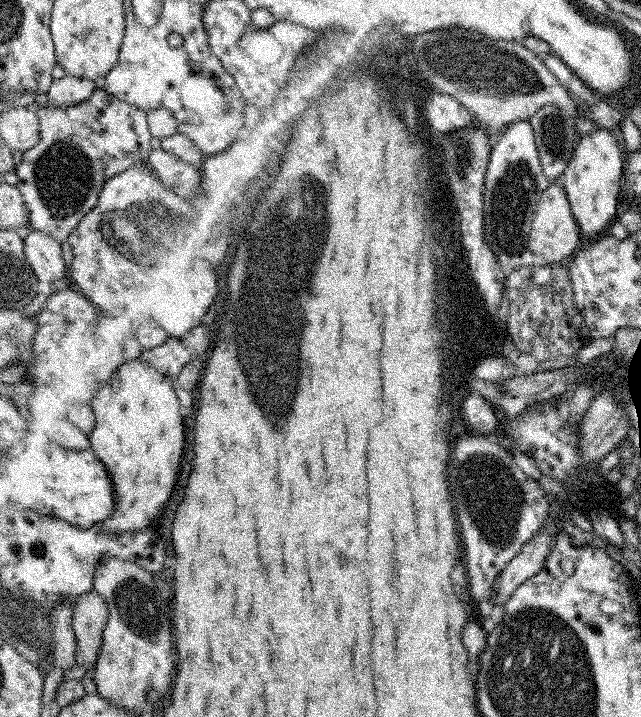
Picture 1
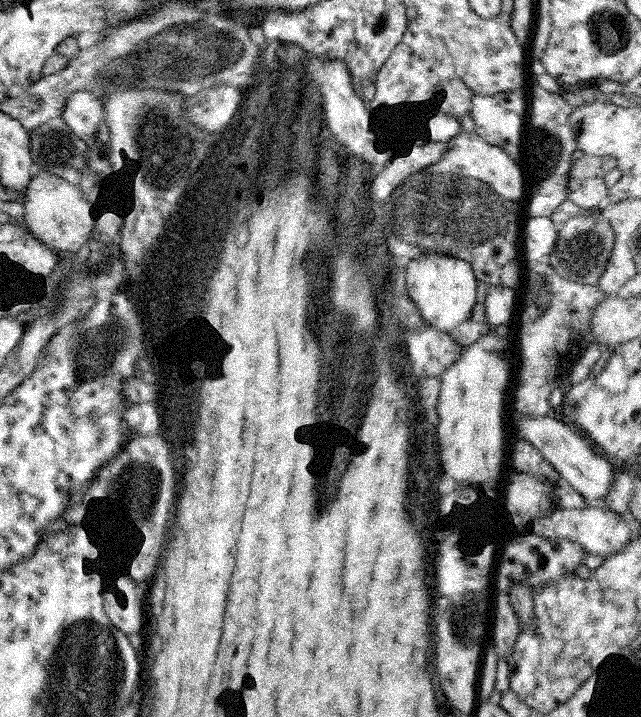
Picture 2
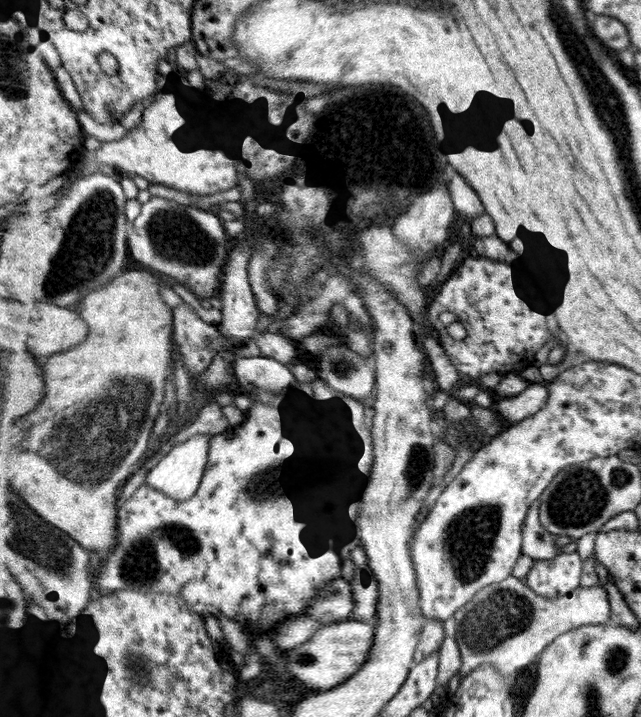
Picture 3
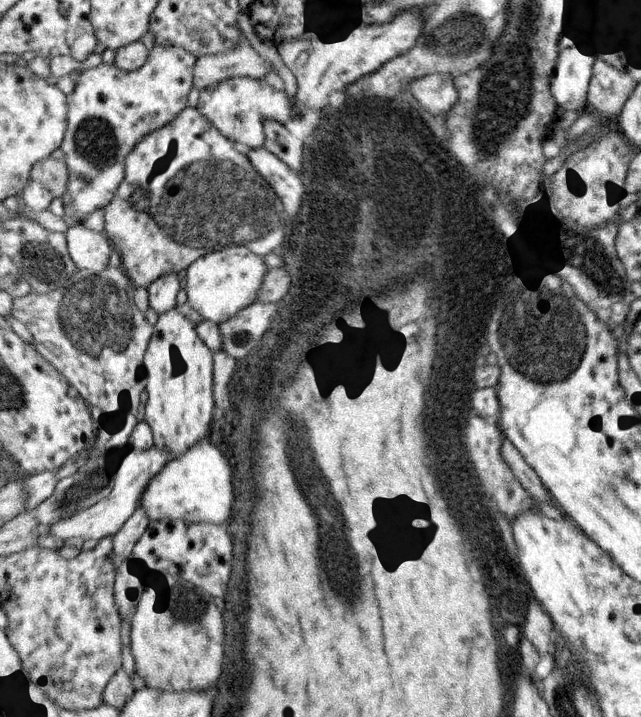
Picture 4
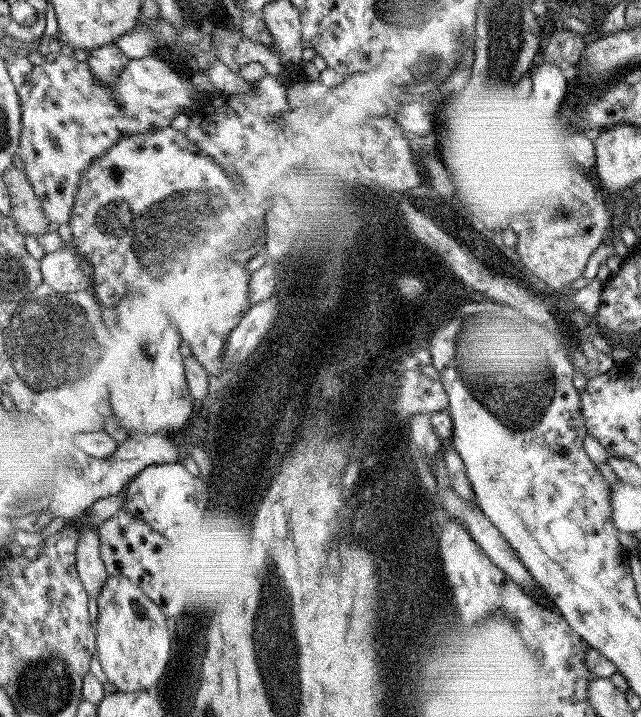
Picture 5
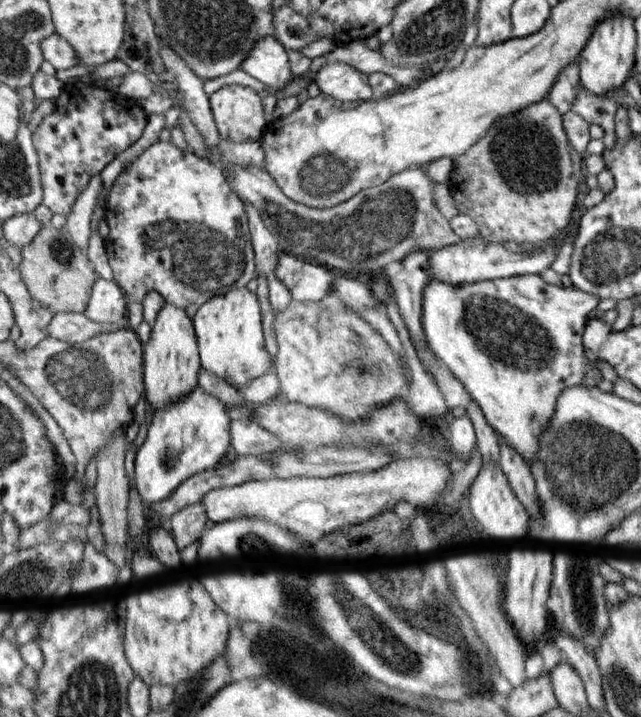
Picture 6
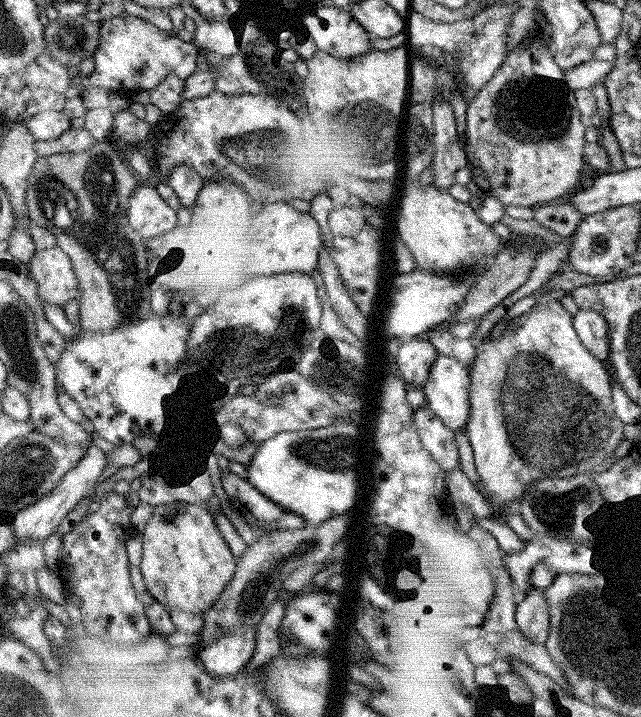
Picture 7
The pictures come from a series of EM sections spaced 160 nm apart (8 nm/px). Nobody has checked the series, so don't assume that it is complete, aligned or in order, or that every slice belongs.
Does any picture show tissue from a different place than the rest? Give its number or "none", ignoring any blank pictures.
3

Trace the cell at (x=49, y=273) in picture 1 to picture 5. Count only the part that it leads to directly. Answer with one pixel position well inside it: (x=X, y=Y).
(x=62, y=271)

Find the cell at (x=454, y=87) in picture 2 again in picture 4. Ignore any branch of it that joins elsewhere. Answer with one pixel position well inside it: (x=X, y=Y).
(x=244, y=61)

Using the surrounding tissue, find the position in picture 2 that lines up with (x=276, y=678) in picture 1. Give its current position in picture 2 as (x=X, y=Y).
(x=329, y=694)

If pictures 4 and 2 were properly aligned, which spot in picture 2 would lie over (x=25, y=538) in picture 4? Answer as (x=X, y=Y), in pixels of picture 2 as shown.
(x=628, y=538)

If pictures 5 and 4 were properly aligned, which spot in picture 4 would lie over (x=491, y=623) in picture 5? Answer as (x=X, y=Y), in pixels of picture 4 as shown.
(x=552, y=569)

